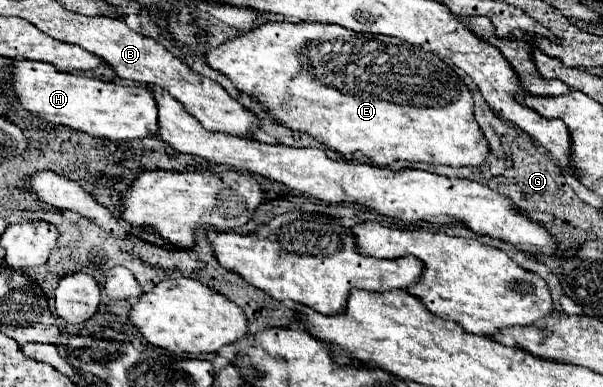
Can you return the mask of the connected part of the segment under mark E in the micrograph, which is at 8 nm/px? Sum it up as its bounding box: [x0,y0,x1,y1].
[206,22,488,166]

